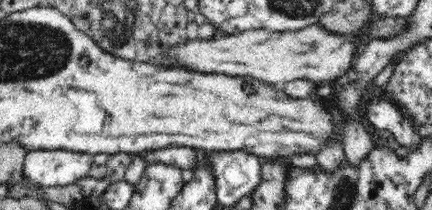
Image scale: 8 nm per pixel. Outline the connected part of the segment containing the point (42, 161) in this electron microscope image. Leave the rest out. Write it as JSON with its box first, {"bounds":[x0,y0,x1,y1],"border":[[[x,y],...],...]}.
{"bounds":[23,150,94,188],"border":[[[28,150],[23,162],[23,176],[37,188],[48,188],[48,186],[66,186],[75,183],[80,178],[88,177],[90,167],[94,165],[92,155],[85,152],[74,152],[71,150]]]}

